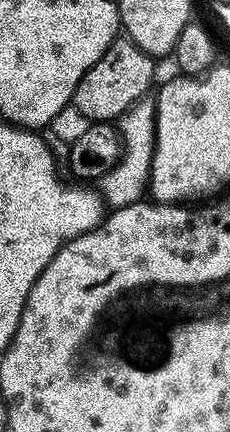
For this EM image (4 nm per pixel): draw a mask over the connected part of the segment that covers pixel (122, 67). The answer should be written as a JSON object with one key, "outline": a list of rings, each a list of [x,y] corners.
{"outline":[[[124,35],[118,36],[111,47],[103,51],[103,59],[99,59],[99,63],[95,63],[95,67],[91,67],[91,71],[87,71],[83,79],[79,79],[79,87],[75,87],[71,102],[72,108],[77,108],[89,123],[116,122],[136,101],[142,100],[148,94],[145,92],[149,88],[154,88],[153,65],[154,58],[147,56],[135,42]]]}

